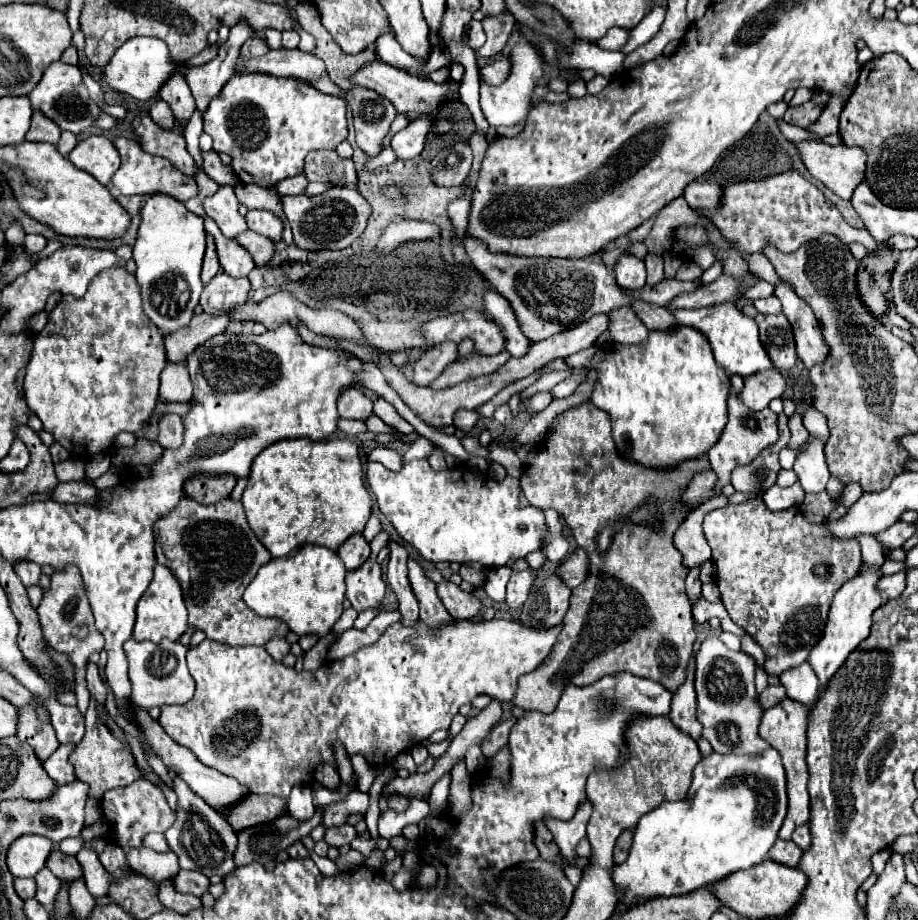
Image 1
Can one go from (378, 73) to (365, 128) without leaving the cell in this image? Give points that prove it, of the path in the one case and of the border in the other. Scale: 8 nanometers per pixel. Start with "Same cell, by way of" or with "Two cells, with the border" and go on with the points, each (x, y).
Two cells, with the border (357, 85), (375, 90), (380, 96), (387, 98), (399, 113)

